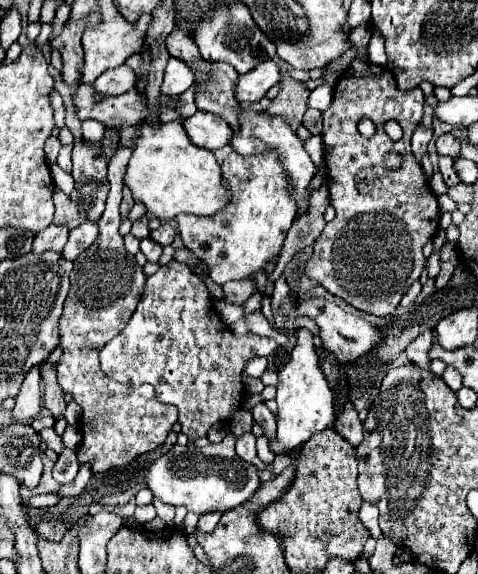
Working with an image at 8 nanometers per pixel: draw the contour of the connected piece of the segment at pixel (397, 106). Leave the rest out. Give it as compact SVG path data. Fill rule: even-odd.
M352 61L352 65L340 75L340 79L334 85L330 107L322 113L324 119L322 143L324 143L324 161L328 169L326 185L330 191L330 205L336 209L336 217L334 221L326 223L322 235L316 239L314 253L306 263L306 275L318 281L332 295L350 303L352 307L378 317L392 315L404 293L410 289L410 285L420 279L420 273L426 263L426 257L422 255L422 247L430 239L434 239L440 229L438 199L430 191L422 167L418 165L418 161L414 161L414 153L410 149L410 137L418 127L422 113L424 113L422 91L416 87L408 93L402 93L396 87L392 71L382 65L374 65L370 61ZM362 117L370 117L378 127L372 139L364 139L358 133L356 125ZM390 119L398 121L404 131L400 141L392 141L384 131L384 123ZM392 149L404 155L404 163L400 169L388 171L382 167L382 161L384 155Z

